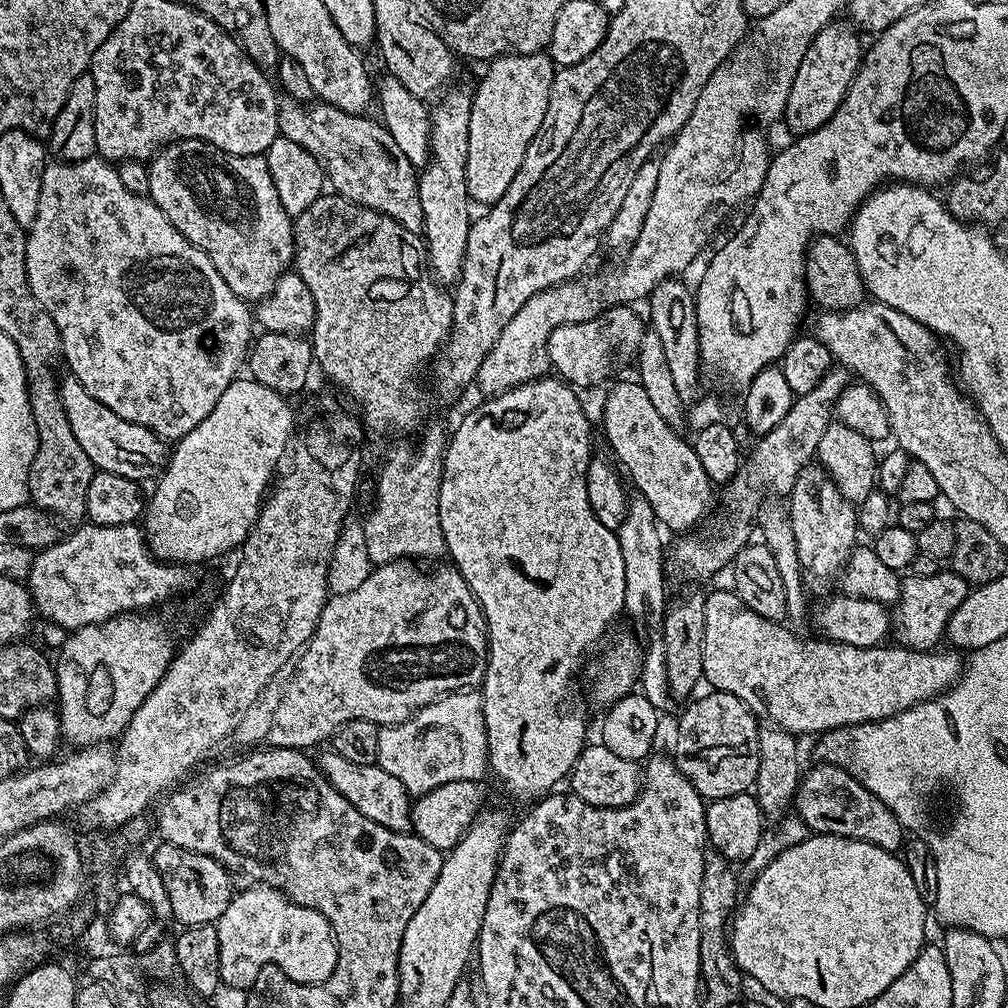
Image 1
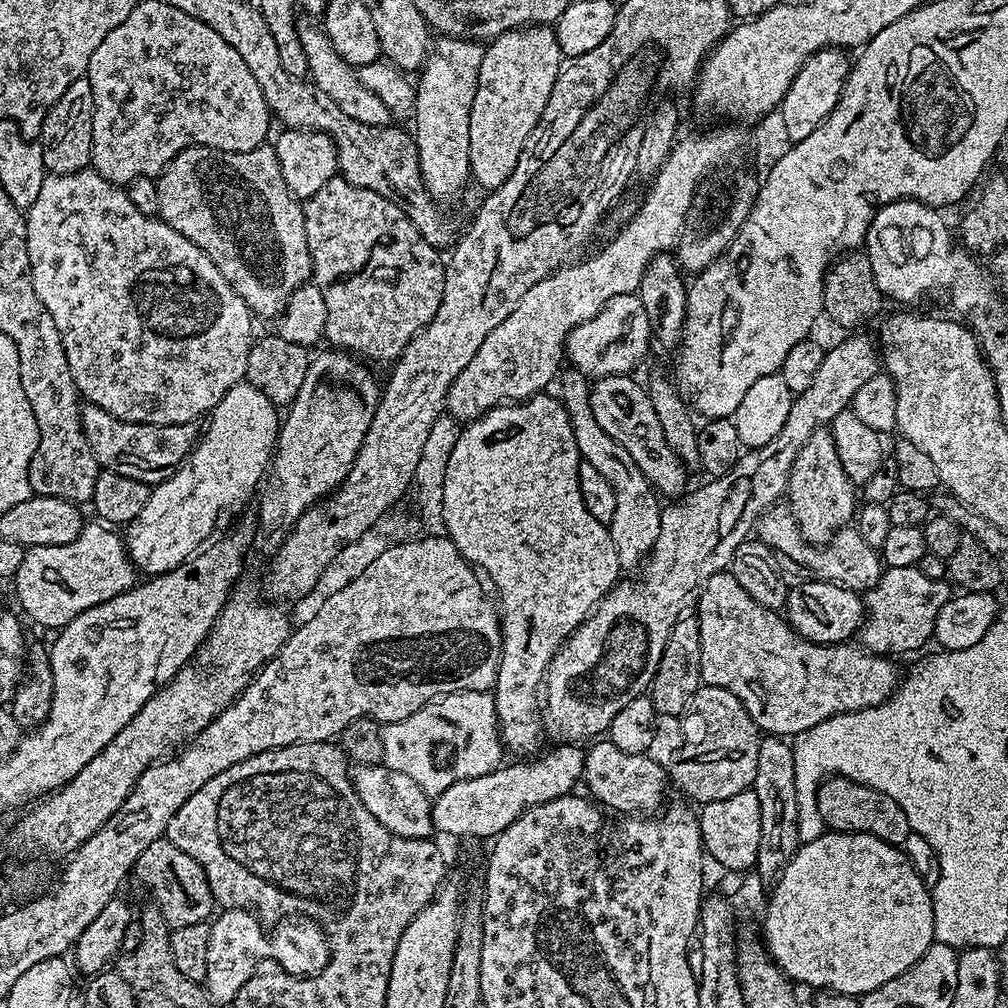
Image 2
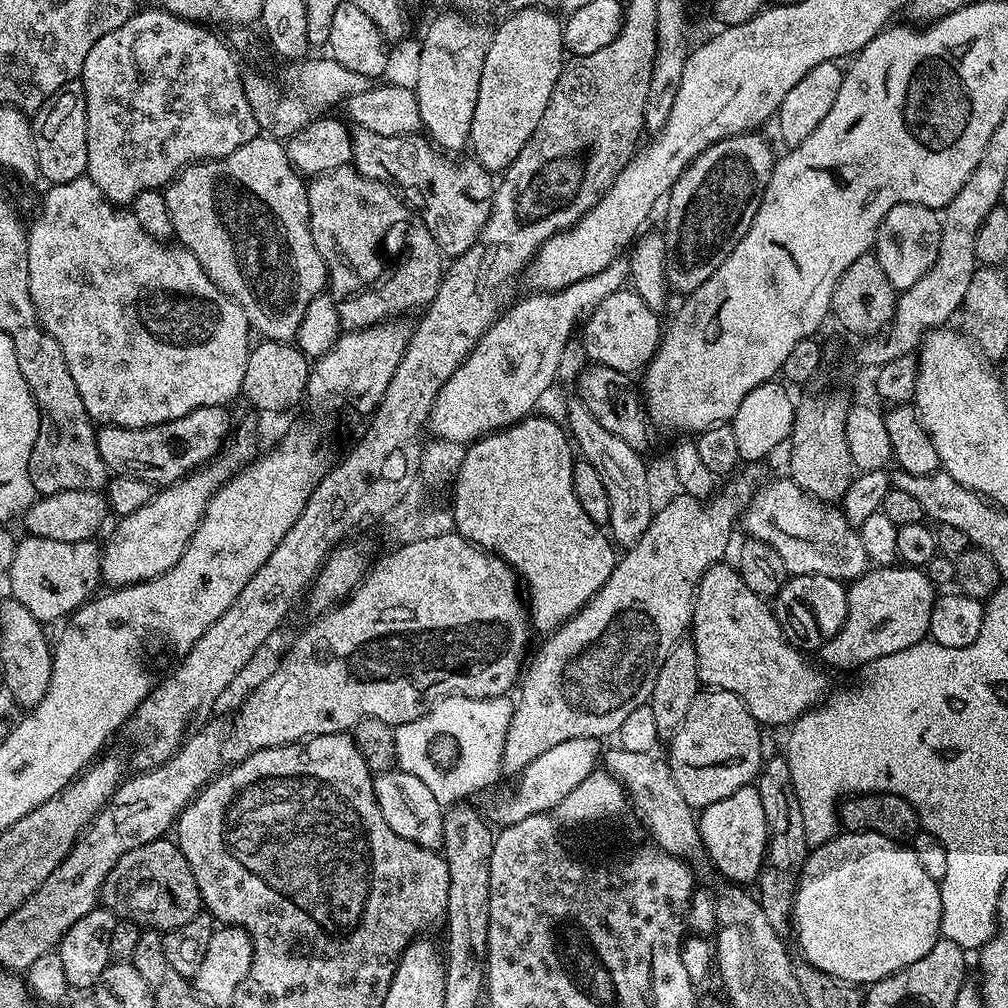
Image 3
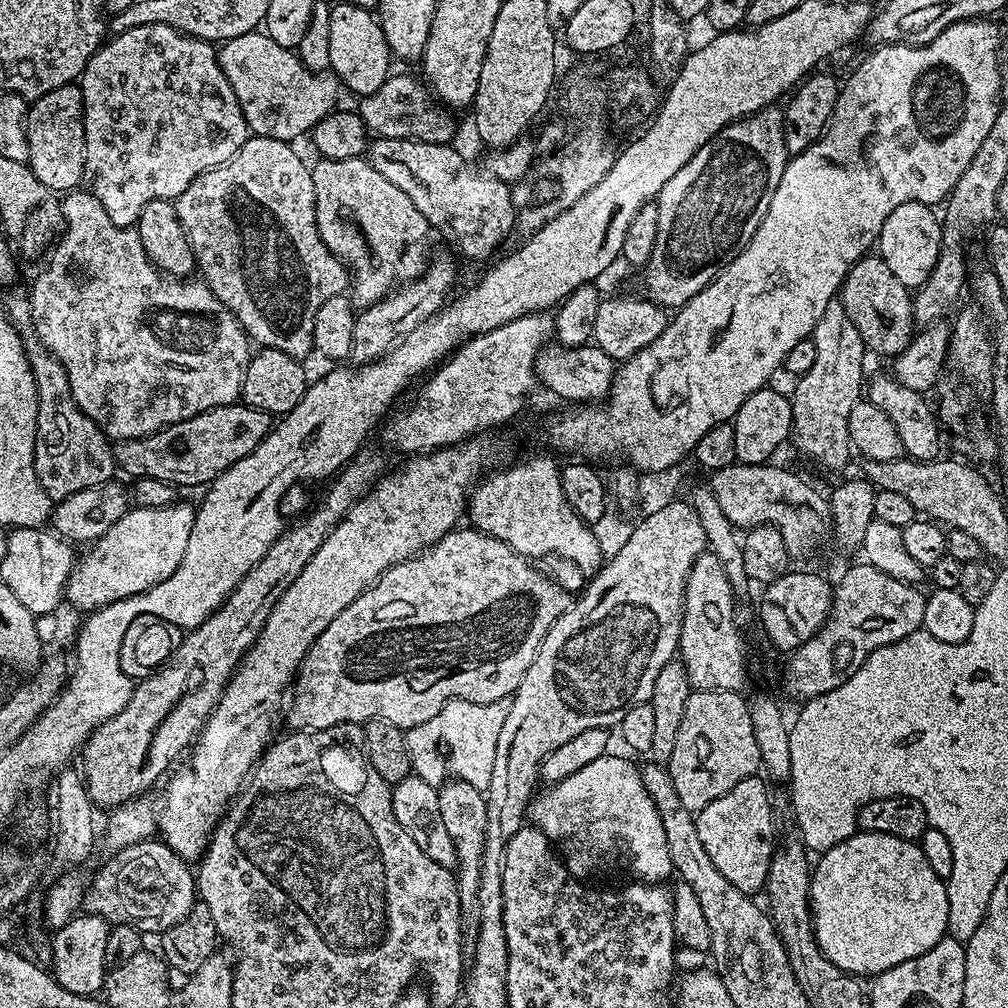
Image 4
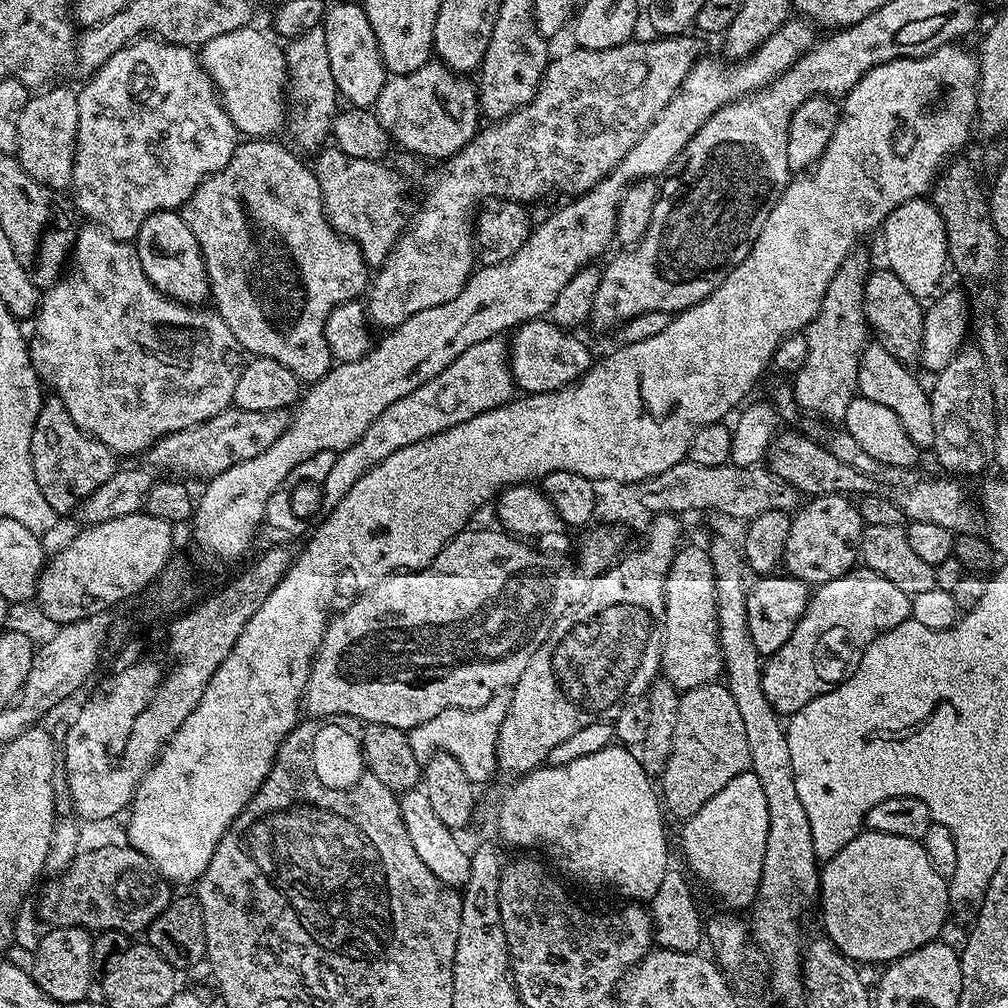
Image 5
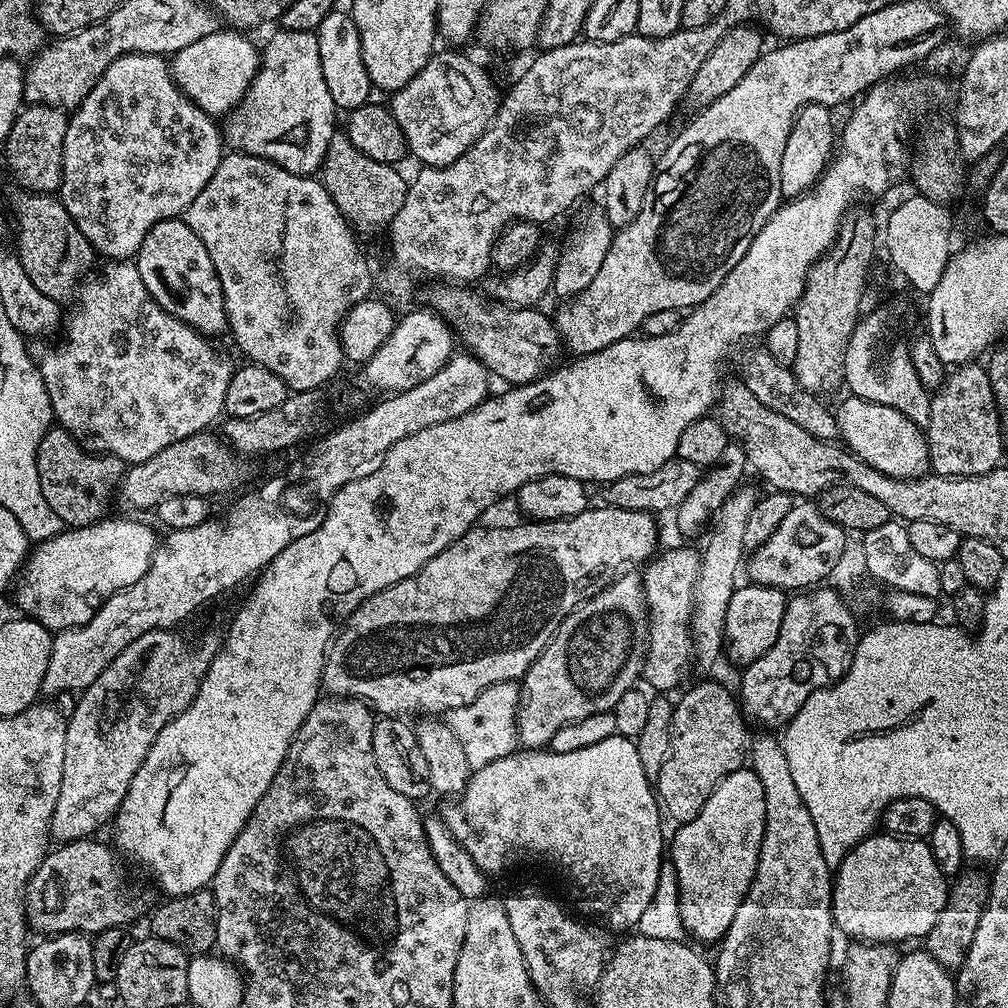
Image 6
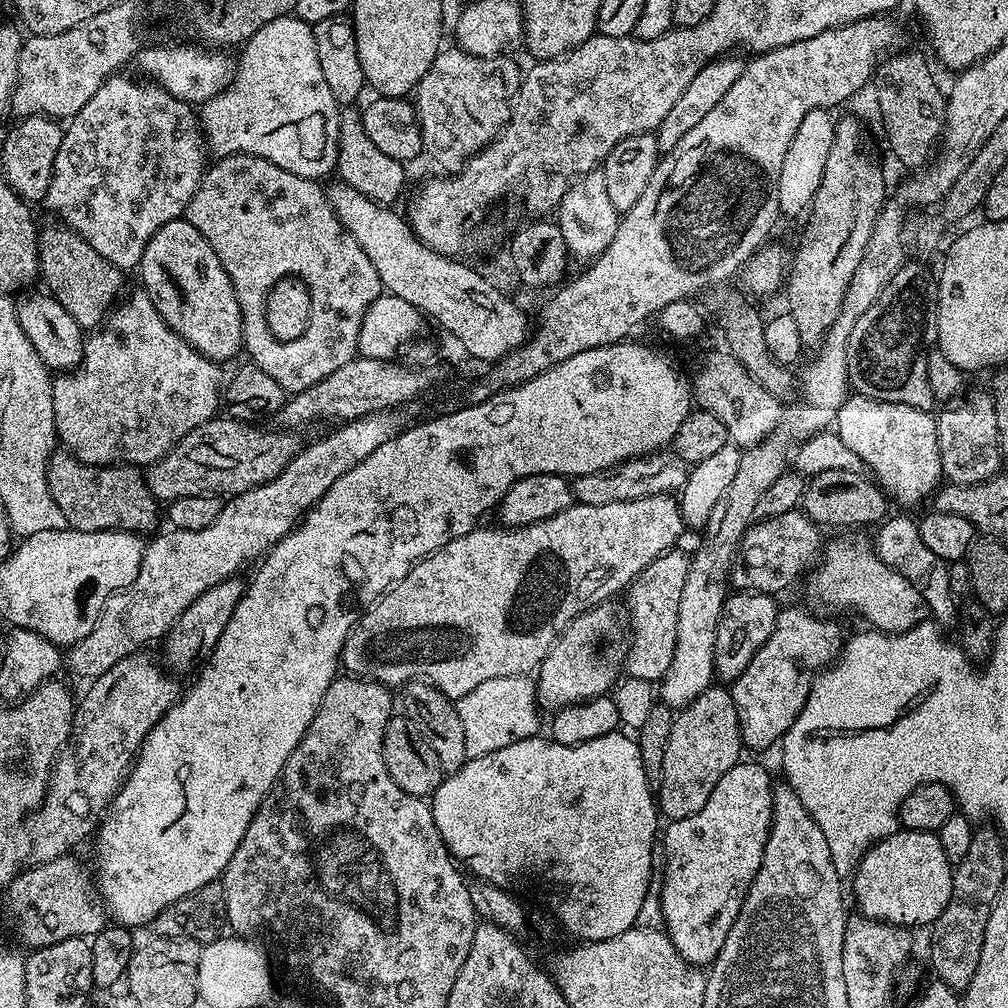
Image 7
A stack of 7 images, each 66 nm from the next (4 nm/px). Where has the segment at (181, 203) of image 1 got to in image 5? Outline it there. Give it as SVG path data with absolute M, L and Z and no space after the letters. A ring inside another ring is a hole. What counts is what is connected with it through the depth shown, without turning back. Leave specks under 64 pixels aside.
M248 138L237 143L230 162L226 162L226 166L222 170L218 170L213 176L198 185L194 194L185 202L182 215L186 226L190 226L190 234L194 234L194 238L202 250L202 258L208 275L210 300L214 305L214 311L220 315L222 322L226 322L226 326L230 326L230 334L234 334L234 338L238 338L241 349L253 357L274 358L274 362L282 362L282 366L286 366L286 370L290 370L301 382L315 382L321 380L334 366L332 351L326 342L324 333L326 318L330 318L332 311L340 304L344 304L347 300L360 300L367 293L370 287L370 266L364 261L359 246L352 240L345 240L332 228L328 215L324 213L322 190L318 186L315 171L309 165L307 168L298 157L275 142L276 140L272 138Z

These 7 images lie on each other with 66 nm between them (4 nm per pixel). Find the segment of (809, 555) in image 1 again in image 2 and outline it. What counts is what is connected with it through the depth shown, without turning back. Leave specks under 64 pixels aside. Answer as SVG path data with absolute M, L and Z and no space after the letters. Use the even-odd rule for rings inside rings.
M831 431L814 433L810 442L802 446L798 458L794 458L786 493L787 503L796 515L804 539L810 544L823 546L834 538L838 529L851 525L858 512L856 496L858 500L857 485L852 483L846 470L842 468L842 458L838 458Z

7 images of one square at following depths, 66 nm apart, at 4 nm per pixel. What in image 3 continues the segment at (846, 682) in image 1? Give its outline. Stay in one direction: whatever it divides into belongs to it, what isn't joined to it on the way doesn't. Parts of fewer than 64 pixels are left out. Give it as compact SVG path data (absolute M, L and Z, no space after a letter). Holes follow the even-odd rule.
M721 562L710 566L696 591L696 605L692 611L690 639L698 654L698 674L701 685L712 690L732 692L750 710L757 724L785 724L791 726L798 717L815 708L829 695L828 676L819 663L811 664L805 653L784 637L784 629L775 611L740 576L739 567Z

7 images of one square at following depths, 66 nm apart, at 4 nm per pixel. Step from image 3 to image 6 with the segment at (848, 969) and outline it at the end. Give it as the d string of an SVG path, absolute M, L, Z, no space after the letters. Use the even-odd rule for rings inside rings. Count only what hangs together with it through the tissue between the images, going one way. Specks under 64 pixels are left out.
M873 834L858 842L835 869L832 882L832 919L835 927L853 941L873 944L893 944L898 940L916 940L927 937L938 914L948 901L950 884L939 869L927 839L905 838L891 834Z

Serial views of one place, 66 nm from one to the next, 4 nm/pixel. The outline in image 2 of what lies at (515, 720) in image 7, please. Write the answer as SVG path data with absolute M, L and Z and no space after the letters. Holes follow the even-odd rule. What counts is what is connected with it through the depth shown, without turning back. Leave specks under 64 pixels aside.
M491 691L451 692L419 708L410 718L385 723L383 729L385 766L414 778L430 798L442 795L456 782L490 774L506 756Z

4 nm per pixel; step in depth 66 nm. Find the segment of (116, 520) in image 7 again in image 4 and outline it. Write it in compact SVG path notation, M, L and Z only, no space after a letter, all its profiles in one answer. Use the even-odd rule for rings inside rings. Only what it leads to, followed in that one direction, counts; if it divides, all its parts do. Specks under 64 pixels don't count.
M12 292L2 304L8 313L8 320L24 341L24 353L30 370L34 374L38 394L38 414L36 415L36 445L34 446L34 470L42 490L54 502L64 500L78 490L104 484L117 475L116 457L113 445L104 431L95 424L74 402L70 390L70 378L54 358L54 354L36 336L32 329L32 302L27 295Z

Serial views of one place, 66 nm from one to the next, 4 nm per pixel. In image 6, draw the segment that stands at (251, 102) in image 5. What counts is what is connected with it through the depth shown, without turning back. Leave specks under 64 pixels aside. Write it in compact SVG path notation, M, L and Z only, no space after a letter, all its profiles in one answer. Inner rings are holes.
M220 28L214 34L200 38L173 55L170 67L176 84L203 112L211 116L227 115L248 92L260 70L262 56L245 33Z

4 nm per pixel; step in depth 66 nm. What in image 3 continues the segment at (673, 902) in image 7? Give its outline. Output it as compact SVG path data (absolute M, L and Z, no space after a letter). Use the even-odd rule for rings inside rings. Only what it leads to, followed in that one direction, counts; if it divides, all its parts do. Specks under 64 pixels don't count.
M755 786L739 788L730 794L730 798L722 798L722 802L714 802L709 808L703 809L698 816L700 837L704 843L707 859L724 875L725 881L748 886L760 875L760 867L764 864L764 855L768 852L768 827L766 826L766 810L762 810L762 798Z

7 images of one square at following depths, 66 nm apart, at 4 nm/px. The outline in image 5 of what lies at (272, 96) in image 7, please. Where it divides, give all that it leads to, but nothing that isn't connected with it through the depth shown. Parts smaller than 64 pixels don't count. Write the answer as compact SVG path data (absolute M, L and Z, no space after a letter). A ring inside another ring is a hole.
M323 27L310 30L296 40L287 41L283 51L287 64L287 83L290 85L290 100L292 104L297 104L296 111L293 109L290 114L292 136L304 148L319 149L325 143L323 140L329 139L332 122L338 111L338 93L334 86L334 74L330 74L330 57L326 55L326 34Z

